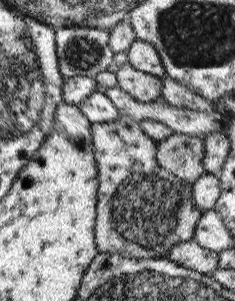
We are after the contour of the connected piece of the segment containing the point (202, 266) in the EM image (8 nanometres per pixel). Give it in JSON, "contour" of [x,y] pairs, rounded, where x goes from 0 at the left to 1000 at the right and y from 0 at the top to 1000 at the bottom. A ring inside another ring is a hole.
{"contour":[[[817,794],[728,814],[706,834],[706,857],[740,877],[864,910],[889,910],[928,890],[923,844],[851,821]]]}

